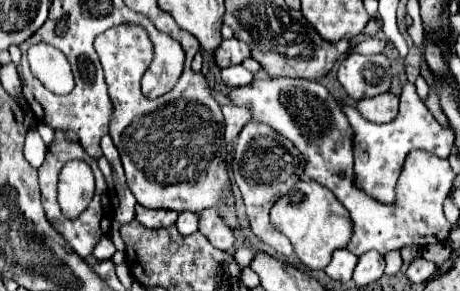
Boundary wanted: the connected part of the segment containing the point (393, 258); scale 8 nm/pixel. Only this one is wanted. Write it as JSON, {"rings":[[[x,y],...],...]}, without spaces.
{"rings":[[[393,251],[393,253],[385,253],[385,273],[387,275],[395,275],[399,273],[399,269],[403,267],[403,259],[401,259],[401,253],[399,251]]]}

